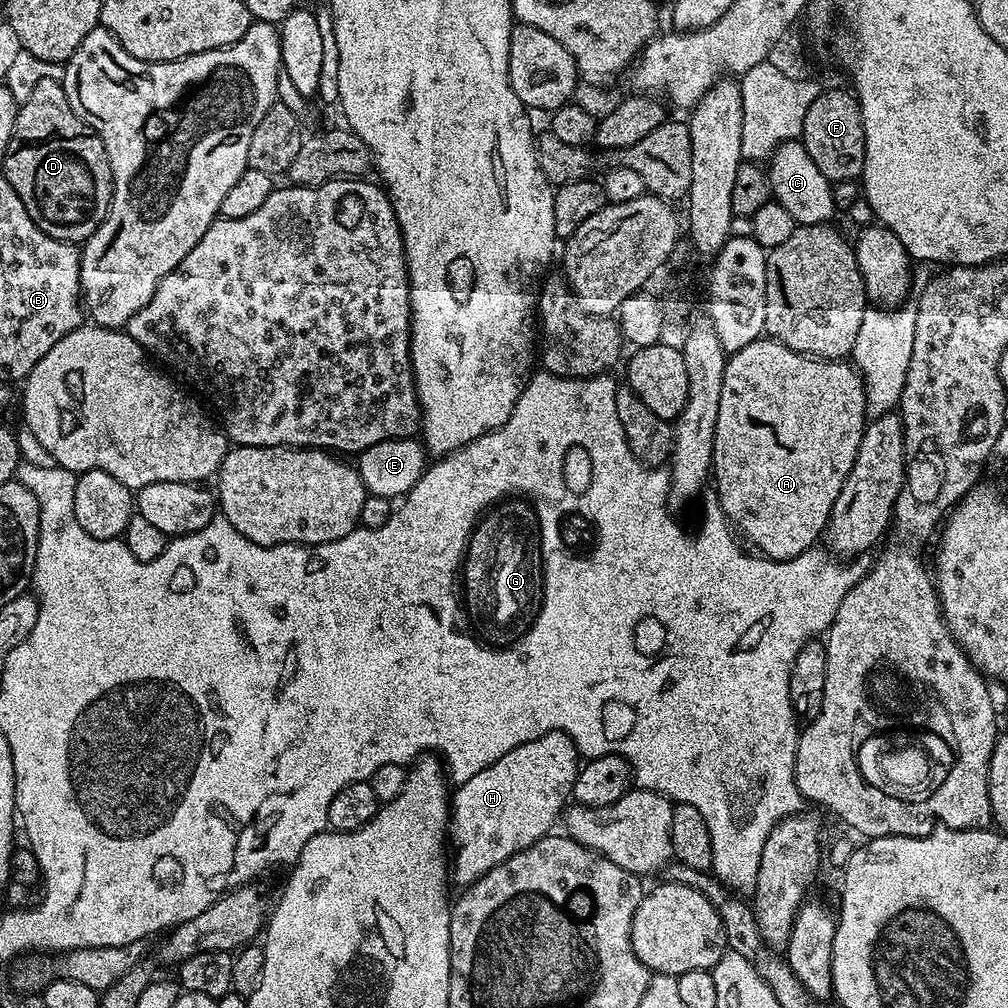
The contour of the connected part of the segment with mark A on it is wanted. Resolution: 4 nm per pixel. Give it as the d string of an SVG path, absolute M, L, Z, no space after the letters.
M761 338L750 342L750 346L742 346L742 350L728 356L726 374L722 378L722 399L718 406L718 422L714 426L714 446L712 447L711 479L716 480L714 495L720 500L720 509L728 515L728 522L733 529L744 531L743 539L753 544L755 551L770 560L789 560L806 549L813 547L816 540L825 535L828 519L832 513L834 502L854 466L854 458L858 454L858 446L862 442L862 434L869 419L866 410L866 390L864 379L860 377L859 368L844 360L821 360L803 356L801 352L790 350L782 342L771 338Z

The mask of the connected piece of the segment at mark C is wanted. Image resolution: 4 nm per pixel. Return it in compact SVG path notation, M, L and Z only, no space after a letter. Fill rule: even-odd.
M799 139L778 145L767 161L766 171L768 173L768 185L772 187L771 199L776 200L782 206L786 206L786 210L790 210L790 218L794 218L797 225L827 224L833 219L832 215L837 215L838 209L832 193L833 181L828 180L826 174L822 174L822 170L818 170L818 166L814 166L814 158L810 158L810 154L806 154L804 145Z

